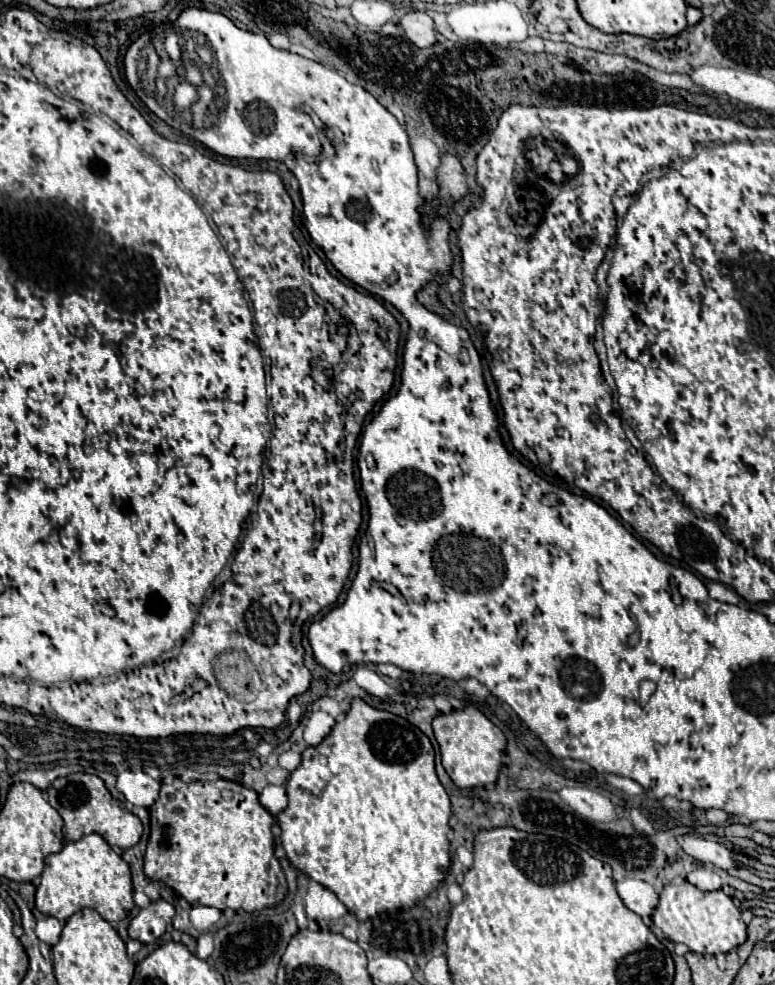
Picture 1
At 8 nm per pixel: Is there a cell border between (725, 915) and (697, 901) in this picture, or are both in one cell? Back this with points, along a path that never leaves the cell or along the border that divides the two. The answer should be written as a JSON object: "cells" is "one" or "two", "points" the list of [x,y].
{"cells":"one","points":[[724,914]]}

